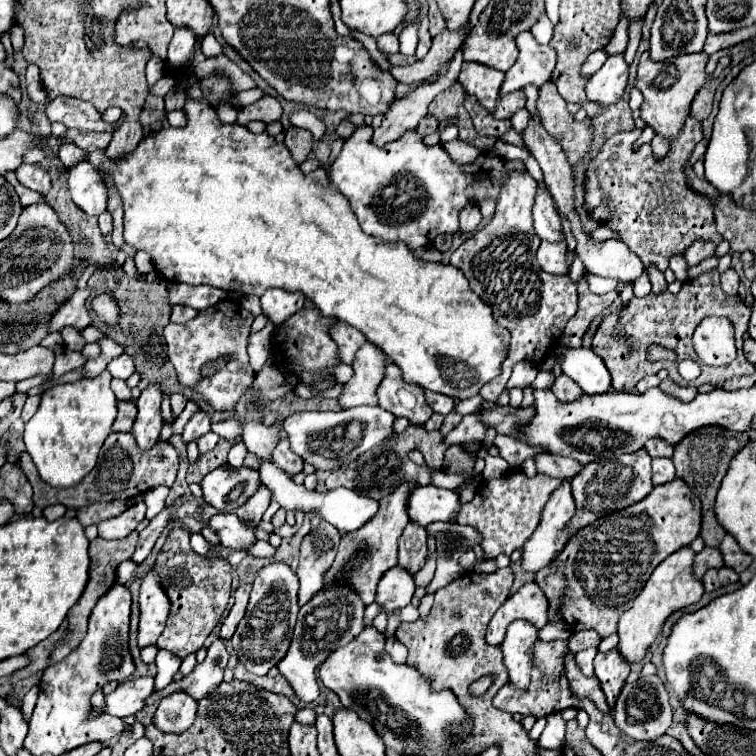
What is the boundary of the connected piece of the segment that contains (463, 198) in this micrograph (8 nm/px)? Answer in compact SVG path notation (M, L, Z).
M365 124L357 128L353 136L345 140L341 154L329 166L329 182L335 186L335 190L339 190L349 200L351 210L355 212L361 228L367 234L379 236L385 242L401 240L411 250L433 244L437 234L455 234L459 230L459 212L467 204L479 204L483 200L497 200L511 172L519 172L519 174L527 172L521 160L505 160L499 156L493 158L489 154L481 154L477 160L469 164L455 164L441 144L427 146L423 142L423 136L417 130L407 130L401 138L381 148L371 142L371 136L373 136L373 126Z

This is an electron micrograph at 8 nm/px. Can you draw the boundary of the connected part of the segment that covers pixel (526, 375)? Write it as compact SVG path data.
M519 362L513 368L513 374L511 374L509 382L507 382L507 388L515 388L515 386L525 388L525 386L531 386L533 380L535 380L535 376L537 376L537 368L533 364Z

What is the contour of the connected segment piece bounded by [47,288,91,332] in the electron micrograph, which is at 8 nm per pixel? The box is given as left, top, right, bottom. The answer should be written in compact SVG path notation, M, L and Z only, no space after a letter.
M89 288L87 290L75 290L69 300L65 300L51 316L47 322L49 332L61 332L65 326L73 326L77 330L85 328L91 324L89 312L85 308L85 300L89 298Z

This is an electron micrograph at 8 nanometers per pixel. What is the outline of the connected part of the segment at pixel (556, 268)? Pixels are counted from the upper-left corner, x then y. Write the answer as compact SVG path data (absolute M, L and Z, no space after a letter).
M541 242L537 250L537 262L549 274L567 274L569 266L565 264L565 252L567 252L567 244Z

